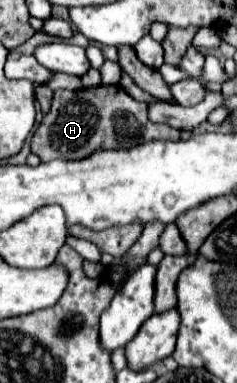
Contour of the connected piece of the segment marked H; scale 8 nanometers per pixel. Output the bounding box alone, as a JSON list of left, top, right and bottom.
[31,86,179,162]

